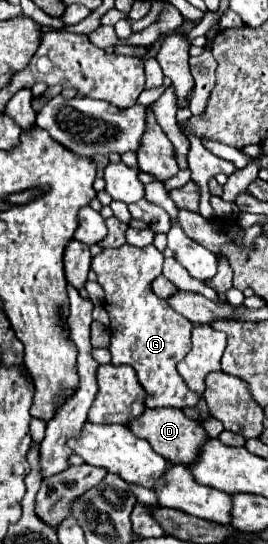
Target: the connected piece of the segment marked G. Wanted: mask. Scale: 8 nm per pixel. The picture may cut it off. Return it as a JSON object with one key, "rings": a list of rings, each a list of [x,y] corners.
{"rings":[[[122,244],[120,248],[104,248],[98,256],[92,258],[92,270],[98,276],[98,284],[106,292],[106,312],[110,316],[110,346],[112,364],[130,364],[144,390],[148,392],[146,406],[172,406],[184,408],[194,406],[200,396],[194,394],[182,376],[176,370],[176,364],[190,352],[190,332],[192,322],[176,314],[166,299],[156,298],[150,282],[160,276],[164,256],[152,244],[144,248],[136,248],[130,244]]]}

